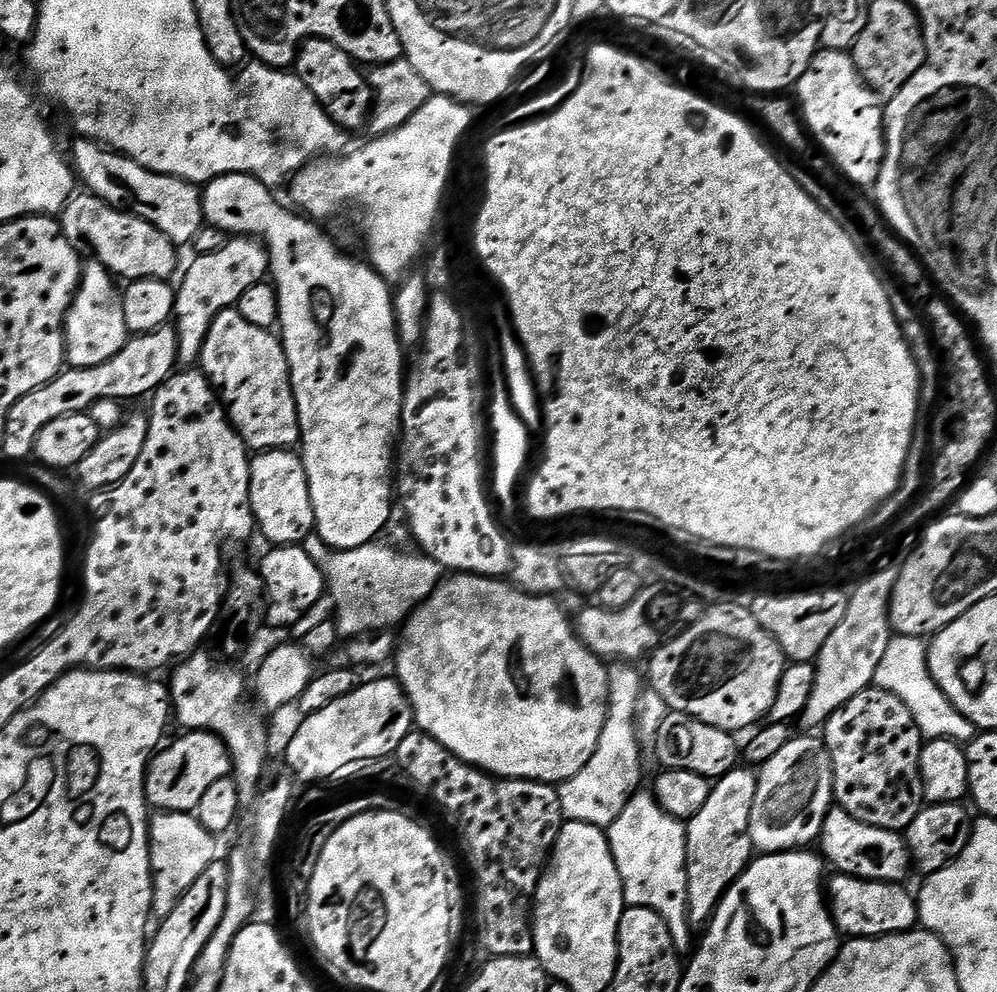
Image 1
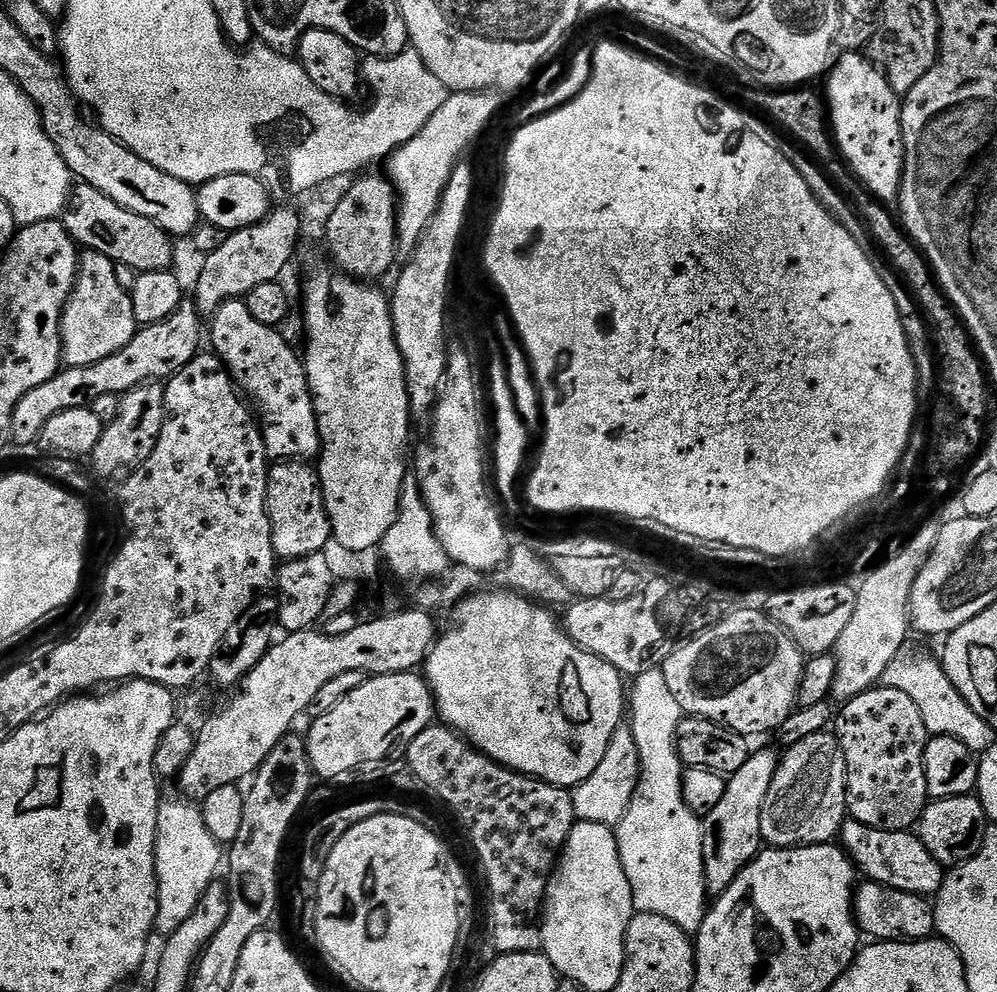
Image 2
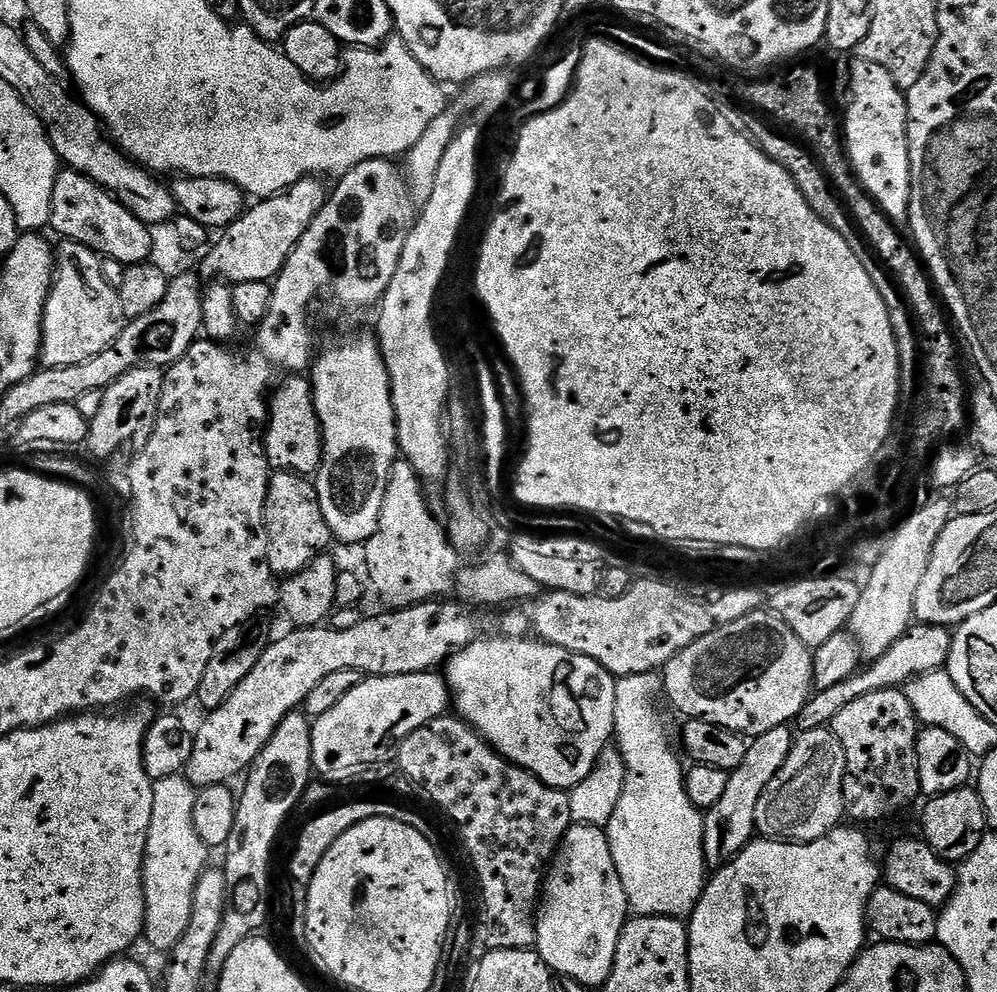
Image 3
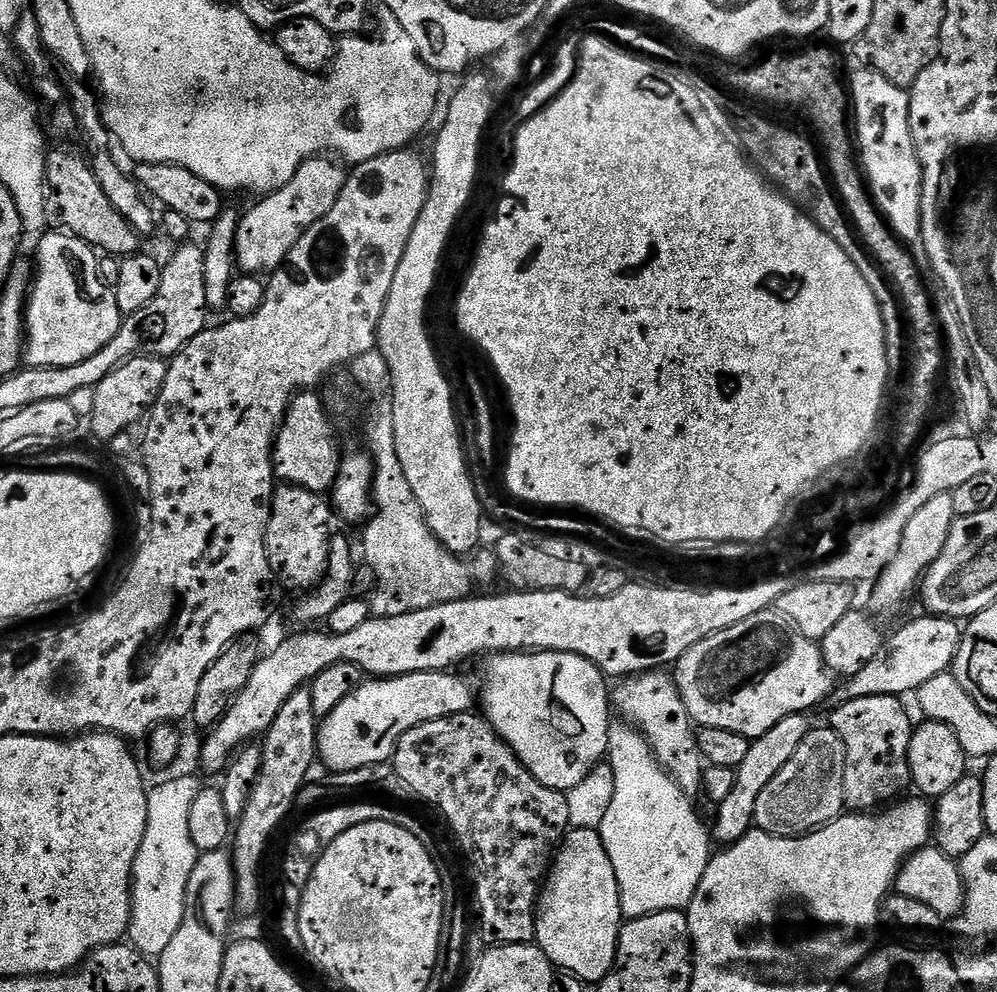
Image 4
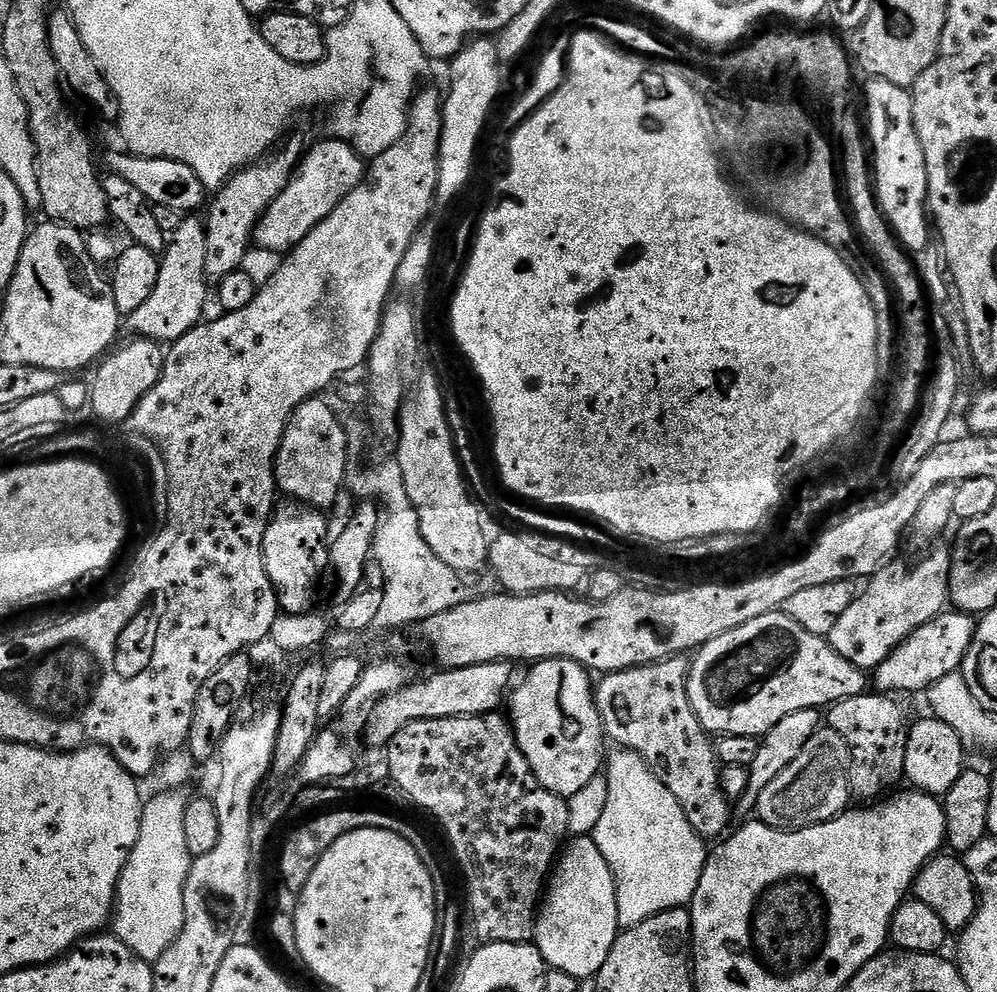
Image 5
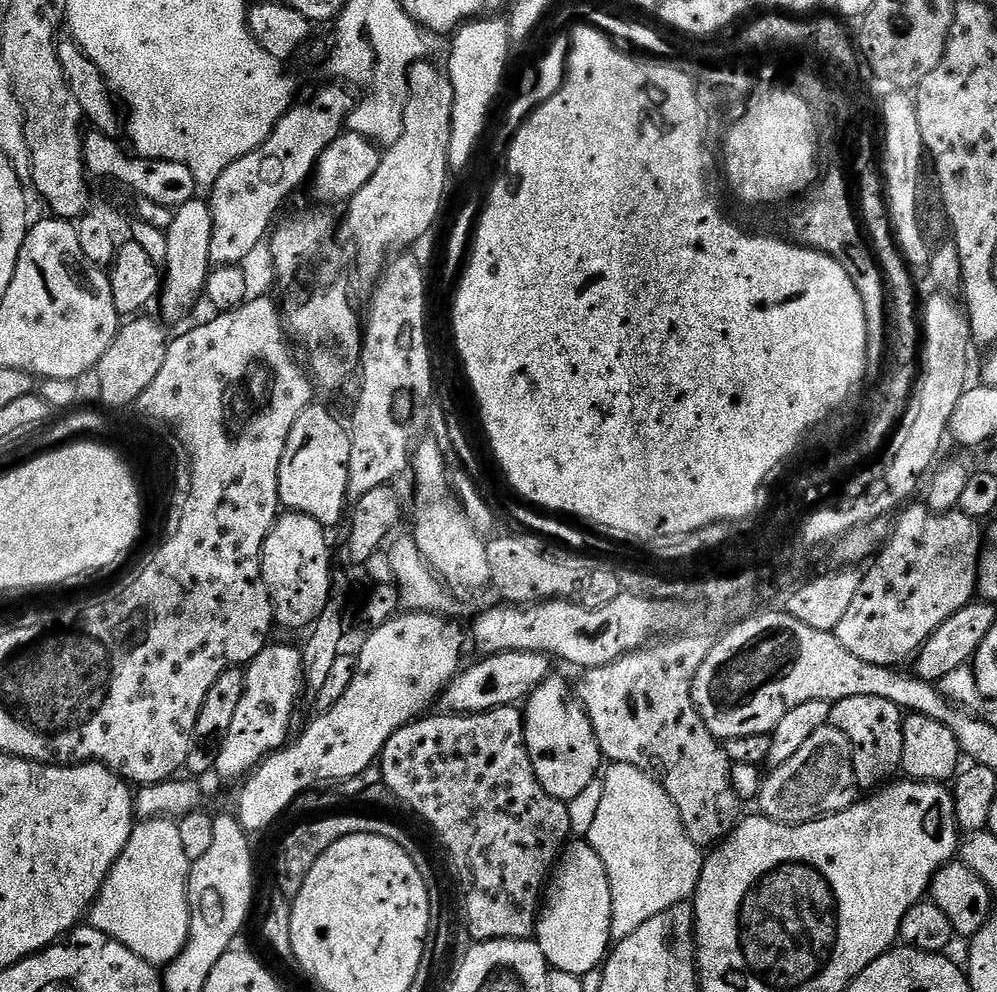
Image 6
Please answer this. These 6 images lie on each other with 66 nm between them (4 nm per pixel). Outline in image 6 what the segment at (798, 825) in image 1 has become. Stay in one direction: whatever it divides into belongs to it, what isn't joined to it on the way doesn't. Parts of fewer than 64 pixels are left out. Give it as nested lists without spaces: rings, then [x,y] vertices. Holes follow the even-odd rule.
[[[825,726],[810,734],[809,740],[798,749],[794,758],[790,758],[790,762],[782,762],[782,766],[771,769],[764,776],[758,807],[763,815],[779,824],[805,824],[838,814],[855,804],[857,799],[850,738],[846,738],[842,730]]]

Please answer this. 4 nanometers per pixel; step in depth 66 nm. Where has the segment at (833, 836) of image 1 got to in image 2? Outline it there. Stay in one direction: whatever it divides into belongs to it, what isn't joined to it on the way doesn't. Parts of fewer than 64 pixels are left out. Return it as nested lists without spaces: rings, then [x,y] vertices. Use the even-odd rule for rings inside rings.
[[[845,819],[840,828],[840,840],[848,860],[861,873],[864,872],[869,881],[885,884],[887,888],[909,892],[925,898],[935,897],[946,875],[945,865],[938,863],[930,852],[922,846],[918,836],[911,831],[883,832],[860,824],[857,820]]]

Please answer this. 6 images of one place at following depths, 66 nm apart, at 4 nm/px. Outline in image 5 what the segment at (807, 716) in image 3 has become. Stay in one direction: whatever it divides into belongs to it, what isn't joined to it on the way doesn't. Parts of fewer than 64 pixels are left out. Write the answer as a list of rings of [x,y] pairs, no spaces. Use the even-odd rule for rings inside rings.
[[[945,610],[935,616],[926,626],[914,630],[902,646],[898,646],[874,670],[874,688],[880,694],[897,694],[896,692],[923,693],[934,682],[946,678],[946,674],[961,671],[964,659],[974,642],[978,620],[975,615],[959,610]]]

